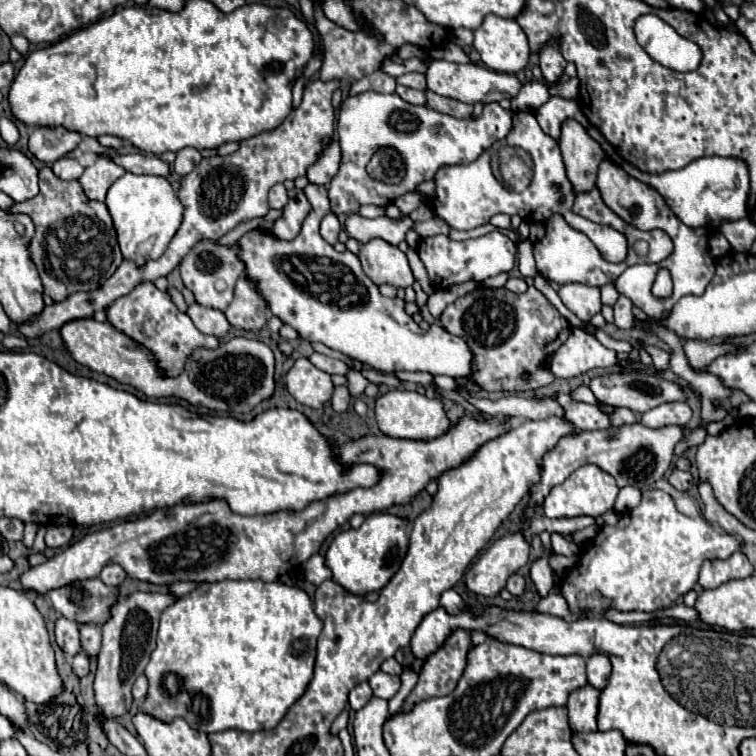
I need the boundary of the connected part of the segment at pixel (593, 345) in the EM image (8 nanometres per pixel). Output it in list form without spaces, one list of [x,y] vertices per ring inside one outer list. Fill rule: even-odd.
[[[572,329],[568,341],[550,357],[550,369],[556,377],[578,377],[592,369],[614,367],[616,351],[606,349],[596,337],[582,329]]]

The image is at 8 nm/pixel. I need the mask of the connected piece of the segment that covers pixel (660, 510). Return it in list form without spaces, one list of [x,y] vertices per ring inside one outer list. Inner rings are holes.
[[[644,489],[642,501],[632,511],[620,515],[620,521],[612,525],[604,525],[592,543],[584,549],[578,559],[578,565],[564,577],[560,591],[566,597],[570,611],[574,617],[582,617],[582,609],[590,611],[588,615],[600,615],[604,605],[596,601],[592,595],[600,593],[602,597],[612,597],[612,607],[618,611],[644,611],[652,613],[658,609],[670,607],[676,599],[686,595],[698,581],[700,565],[706,559],[728,559],[742,547],[742,539],[732,533],[716,531],[704,517],[686,517],[676,511],[674,501],[668,493],[658,489]]]

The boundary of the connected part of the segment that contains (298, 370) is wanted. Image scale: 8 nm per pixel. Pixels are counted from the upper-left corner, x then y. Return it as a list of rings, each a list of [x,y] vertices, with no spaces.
[[[296,359],[294,367],[286,375],[288,393],[302,405],[320,409],[332,399],[334,385],[326,371],[320,371],[312,365],[310,359]]]

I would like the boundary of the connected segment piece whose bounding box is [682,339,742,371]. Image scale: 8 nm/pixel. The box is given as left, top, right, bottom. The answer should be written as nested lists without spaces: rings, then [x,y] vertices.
[[[686,339],[684,345],[682,345],[682,349],[684,349],[684,355],[688,359],[688,365],[694,371],[702,371],[716,357],[736,353],[742,347],[740,345],[734,345],[734,343],[726,343],[726,341],[716,343],[716,341],[702,341],[702,339]]]

